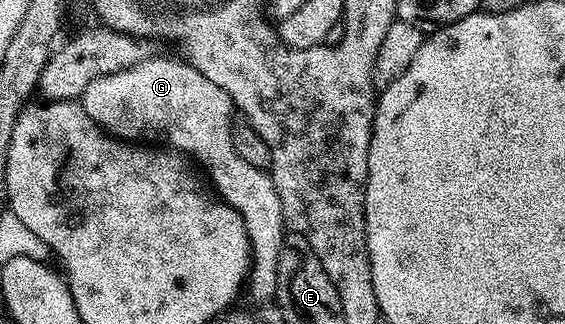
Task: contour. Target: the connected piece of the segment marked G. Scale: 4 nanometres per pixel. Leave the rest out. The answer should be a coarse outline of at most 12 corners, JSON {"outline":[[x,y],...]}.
{"outline":[[153,55],[82,104],[128,143],[168,137],[242,215],[253,302],[271,302],[286,236],[265,170],[234,151],[228,93]]}

